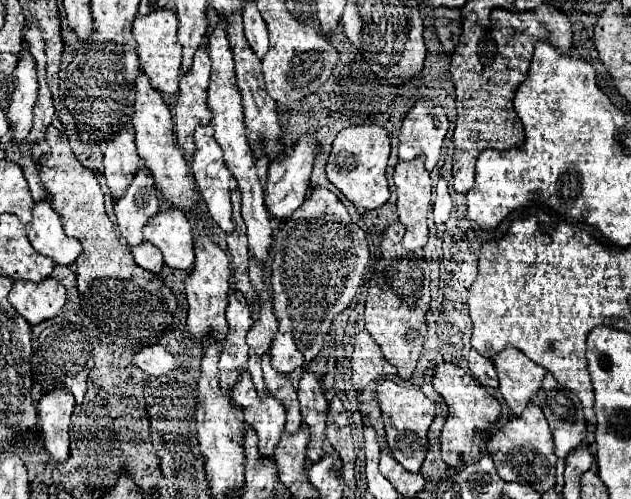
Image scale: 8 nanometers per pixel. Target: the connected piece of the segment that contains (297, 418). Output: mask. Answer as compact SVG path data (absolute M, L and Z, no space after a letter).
M265 354L265 360L261 362L263 366L263 376L265 376L265 384L267 390L283 402L285 412L287 412L287 424L285 430L287 434L295 434L301 428L301 414L299 414L299 400L297 400L297 390L293 386L291 376L279 376L279 372L273 372L271 368L271 356Z

